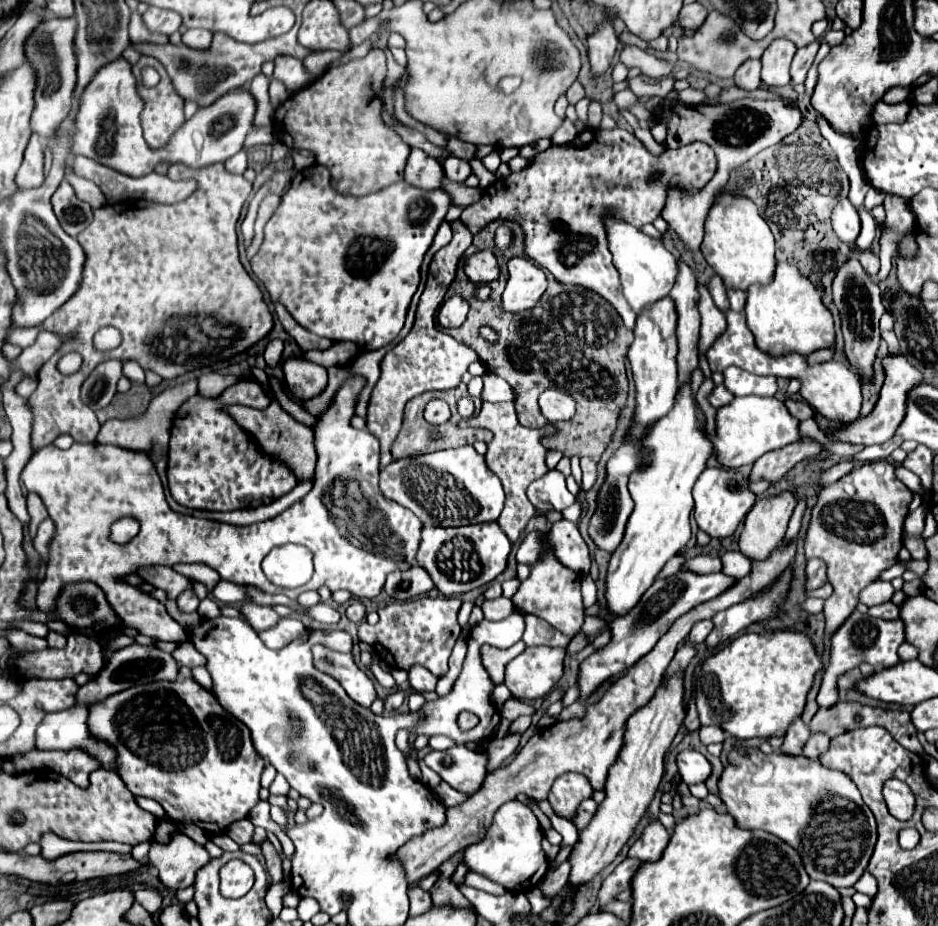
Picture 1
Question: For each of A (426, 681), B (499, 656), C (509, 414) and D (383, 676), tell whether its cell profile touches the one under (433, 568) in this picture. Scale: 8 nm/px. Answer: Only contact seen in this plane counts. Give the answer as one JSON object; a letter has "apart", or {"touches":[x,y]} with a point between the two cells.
{"A":"apart","B":"apart","C":{"touches":[504,533]},"D":"apart"}

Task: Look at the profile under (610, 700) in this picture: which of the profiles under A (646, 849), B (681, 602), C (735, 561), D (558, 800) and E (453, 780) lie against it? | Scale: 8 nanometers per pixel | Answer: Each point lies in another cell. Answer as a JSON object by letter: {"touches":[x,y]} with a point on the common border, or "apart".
{"A":"apart","B":{"touches":[675,620]},"C":{"touches":[746,574]},"D":{"touches":[568,772]},"E":{"touches":[479,787]}}

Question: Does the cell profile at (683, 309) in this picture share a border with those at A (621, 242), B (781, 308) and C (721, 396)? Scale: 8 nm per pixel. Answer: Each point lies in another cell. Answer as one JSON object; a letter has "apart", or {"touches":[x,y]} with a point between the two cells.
{"A":{"touches":[674,277]},"B":"apart","C":"apart"}

